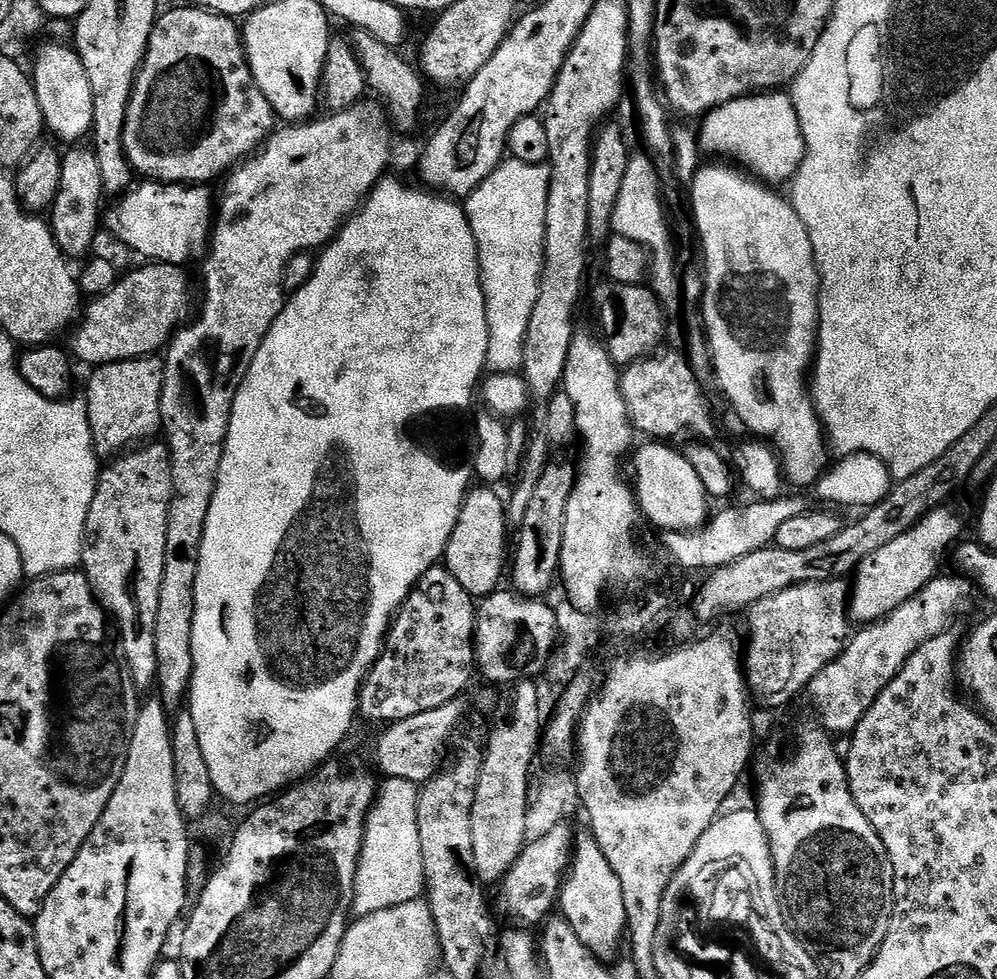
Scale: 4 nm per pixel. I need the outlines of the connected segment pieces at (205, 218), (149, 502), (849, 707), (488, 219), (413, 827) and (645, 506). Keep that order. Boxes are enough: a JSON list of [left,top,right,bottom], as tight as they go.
[[106,182,214,266],[82,442,172,688],[806,574,974,733],[466,158,549,373],[352,778,425,917],[630,442,710,532]]

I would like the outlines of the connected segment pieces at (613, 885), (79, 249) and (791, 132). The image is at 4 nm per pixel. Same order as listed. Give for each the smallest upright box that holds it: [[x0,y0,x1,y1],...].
[[558,834,628,962],[50,146,106,258],[698,90,804,186]]

